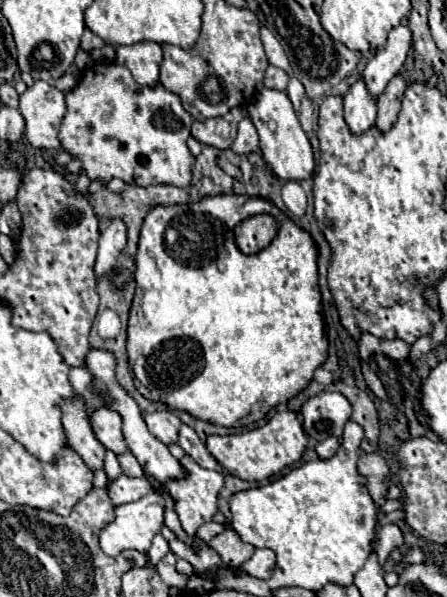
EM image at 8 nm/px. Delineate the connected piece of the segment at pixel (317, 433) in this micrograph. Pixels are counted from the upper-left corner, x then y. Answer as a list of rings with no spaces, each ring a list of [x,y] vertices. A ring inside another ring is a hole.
[[[320,392],[308,398],[300,408],[302,428],[314,440],[342,436],[350,414],[352,406],[340,392]]]

